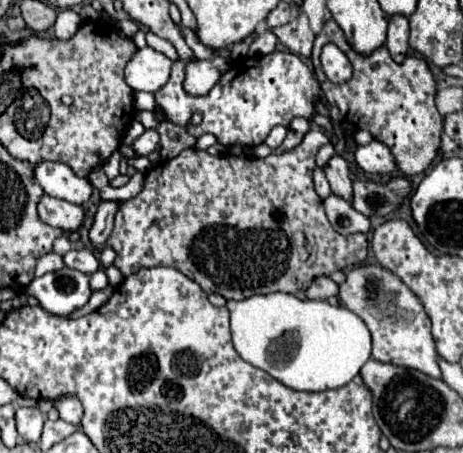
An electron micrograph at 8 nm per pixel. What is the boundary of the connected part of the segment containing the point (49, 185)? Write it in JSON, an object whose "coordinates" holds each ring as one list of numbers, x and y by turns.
{"coordinates":[[44,161,42,165,34,167,34,175,36,175,40,187,56,199,64,199,68,203,82,205,92,195,90,181,74,175,74,171,68,165]]}

